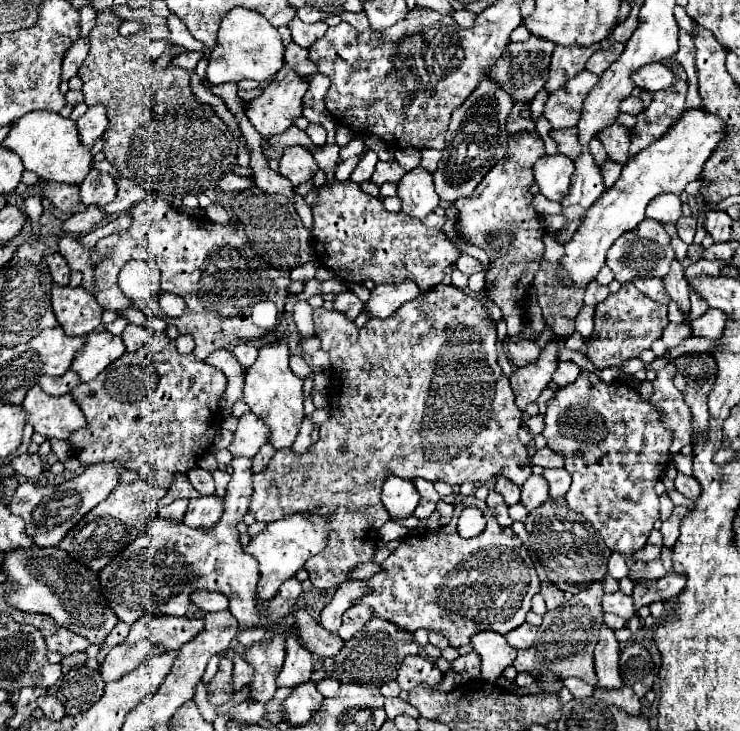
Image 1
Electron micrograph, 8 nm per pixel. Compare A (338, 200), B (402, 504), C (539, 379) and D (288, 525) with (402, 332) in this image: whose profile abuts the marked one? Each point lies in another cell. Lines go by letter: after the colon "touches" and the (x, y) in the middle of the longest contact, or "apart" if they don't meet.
A: touches (431, 289)
B: touches (381, 487)
C: touches (514, 396)
D: touches (308, 513)

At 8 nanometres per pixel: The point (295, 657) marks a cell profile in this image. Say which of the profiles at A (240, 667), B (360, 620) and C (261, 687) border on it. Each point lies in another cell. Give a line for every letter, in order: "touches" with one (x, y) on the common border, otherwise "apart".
A: apart
B: apart
C: touches (284, 658)

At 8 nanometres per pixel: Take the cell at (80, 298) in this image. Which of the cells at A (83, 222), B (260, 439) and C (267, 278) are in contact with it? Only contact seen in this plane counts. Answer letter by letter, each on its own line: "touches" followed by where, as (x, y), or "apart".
A: apart
B: apart
C: touches (98, 302)

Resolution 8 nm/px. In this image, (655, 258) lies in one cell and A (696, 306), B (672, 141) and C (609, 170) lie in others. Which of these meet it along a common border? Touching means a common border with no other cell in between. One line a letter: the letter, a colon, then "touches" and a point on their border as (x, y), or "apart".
A: apart
B: touches (619, 237)
C: apart

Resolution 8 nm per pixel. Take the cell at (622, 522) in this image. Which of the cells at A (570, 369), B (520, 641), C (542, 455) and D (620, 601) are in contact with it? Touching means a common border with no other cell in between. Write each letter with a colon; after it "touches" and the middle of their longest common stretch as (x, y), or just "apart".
A: touches (571, 381)
B: apart
C: touches (558, 455)
D: apart

